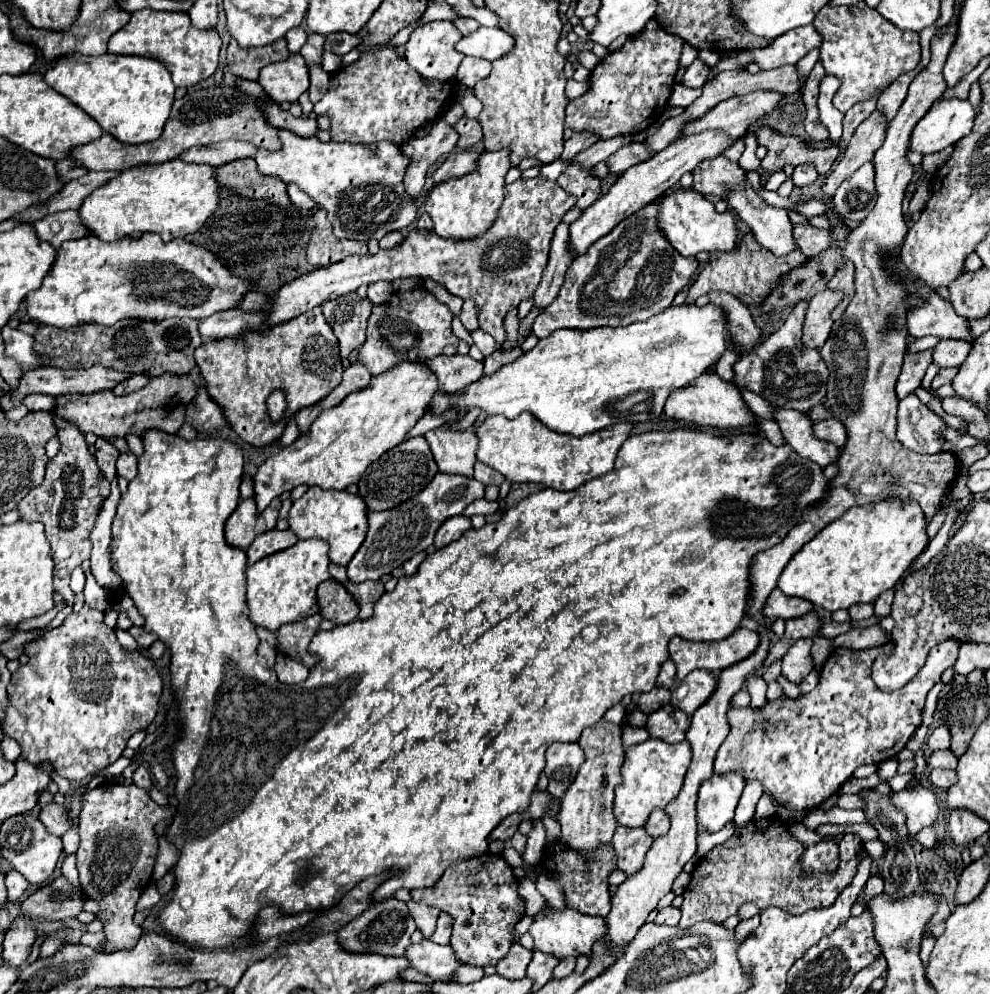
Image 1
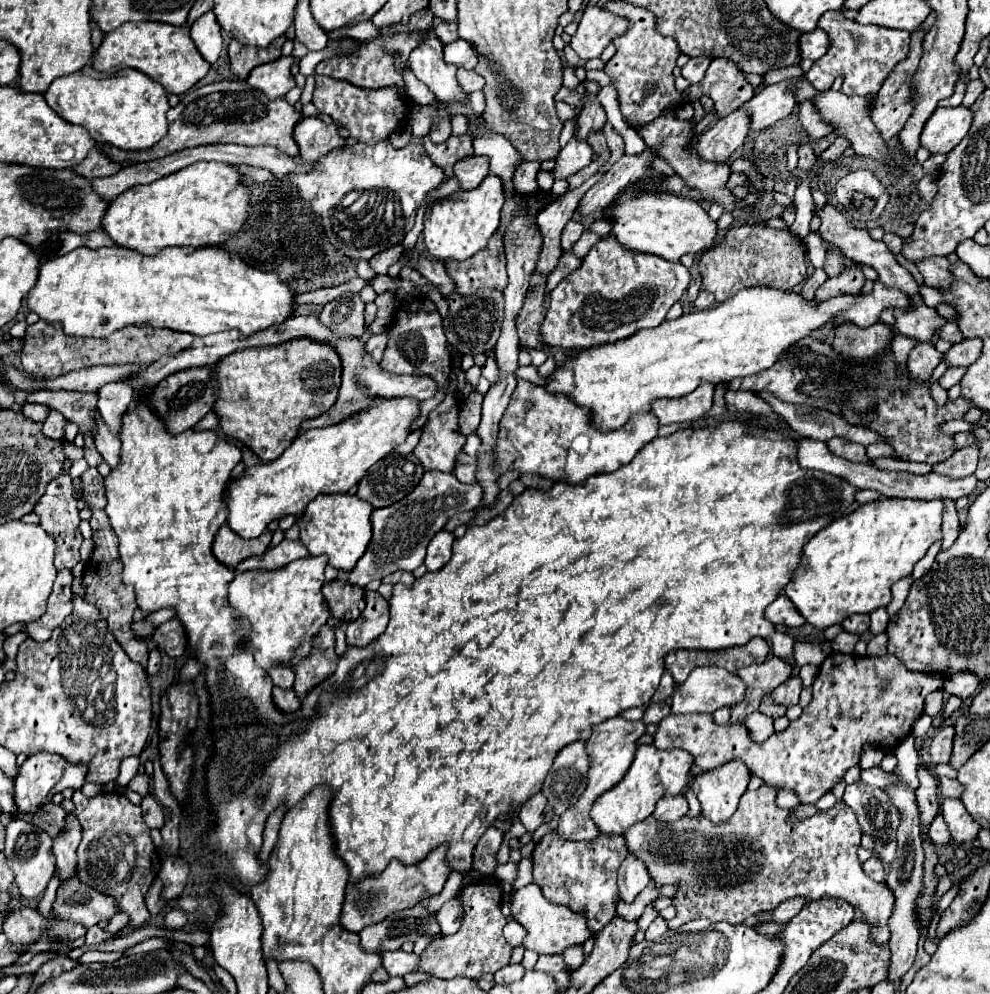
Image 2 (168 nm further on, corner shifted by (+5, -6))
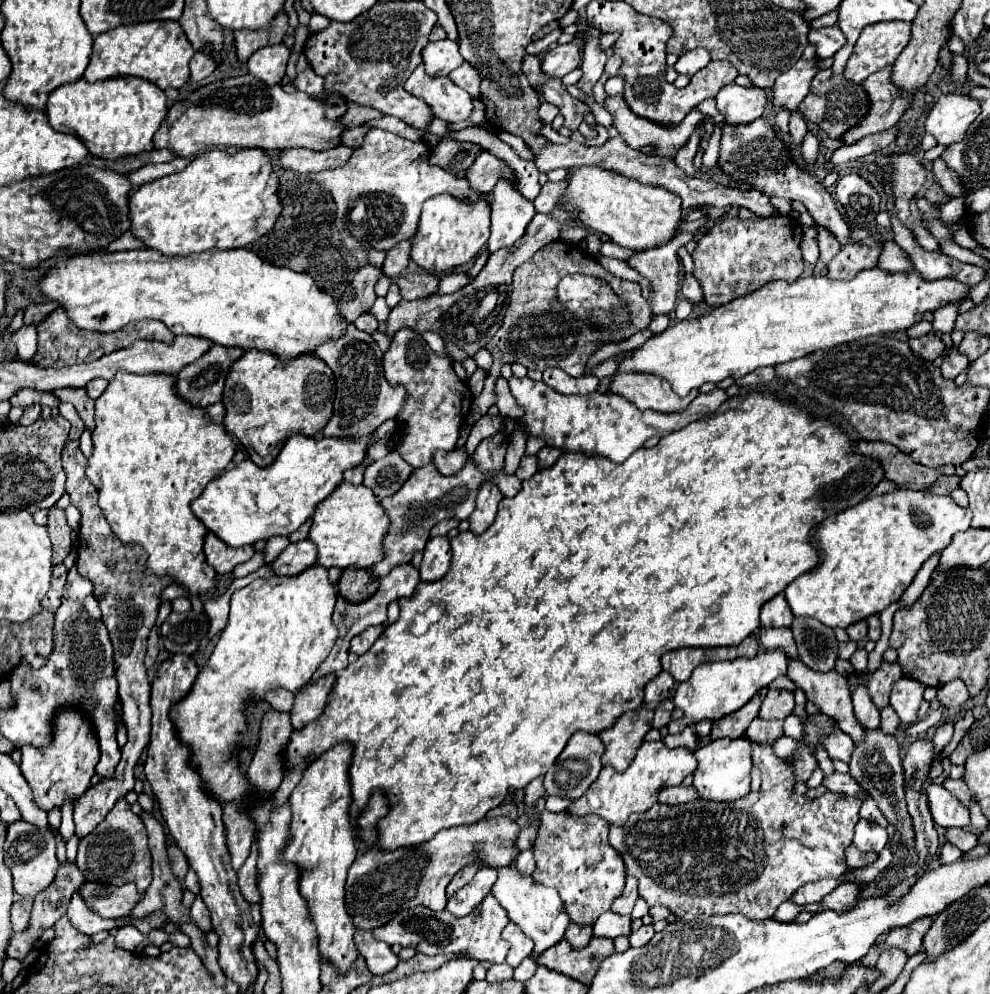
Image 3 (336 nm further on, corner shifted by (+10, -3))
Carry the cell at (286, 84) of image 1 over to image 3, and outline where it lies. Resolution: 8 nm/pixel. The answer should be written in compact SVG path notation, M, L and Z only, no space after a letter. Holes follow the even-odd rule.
M284 44L260 48L250 56L248 72L254 78L260 78L262 82L268 82L268 86L274 86L286 74L288 56L290 56L290 52L288 52L288 48Z

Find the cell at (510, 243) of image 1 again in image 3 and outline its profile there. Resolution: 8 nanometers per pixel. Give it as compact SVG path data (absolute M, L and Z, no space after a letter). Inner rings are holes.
M504 378L496 380L496 406L498 406L502 416L520 418L520 414L522 414L522 410L518 408L514 396L508 390L508 380L504 380Z

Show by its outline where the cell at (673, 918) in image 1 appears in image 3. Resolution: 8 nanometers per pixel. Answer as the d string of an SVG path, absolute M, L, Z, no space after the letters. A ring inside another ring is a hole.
M652 924L642 926L640 930L636 930L636 932L630 934L630 944L632 946L644 946L652 936L654 936L654 926Z

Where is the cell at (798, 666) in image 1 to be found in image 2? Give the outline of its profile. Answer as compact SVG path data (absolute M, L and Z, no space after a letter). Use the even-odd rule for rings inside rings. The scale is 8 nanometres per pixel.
M795 677L795 679L787 679L785 683L781 683L781 687L777 687L773 691L773 703L777 705L785 705L785 707L791 707L791 705L797 705L799 703L799 693L801 693L801 679Z

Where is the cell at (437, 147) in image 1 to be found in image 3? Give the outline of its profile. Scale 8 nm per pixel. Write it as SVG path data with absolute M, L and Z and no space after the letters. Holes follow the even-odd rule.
M378 2L368 14L360 14L352 22L330 22L326 30L310 34L304 54L314 72L326 80L326 90L338 92L350 102L376 108L382 114L396 116L428 134L434 114L426 102L404 90L404 82L420 64L422 48L428 44L434 24L436 14L424 2Z

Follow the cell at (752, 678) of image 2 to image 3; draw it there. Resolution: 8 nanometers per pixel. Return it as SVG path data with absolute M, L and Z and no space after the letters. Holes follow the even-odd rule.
M768 688L760 690L760 696L754 696L750 702L746 702L740 710L736 710L736 714L728 714L728 718L720 718L720 722L714 722L710 740L740 738L744 734L744 730L748 728L748 724L754 720L754 716L758 716L758 710L760 710L760 704L762 704L766 692L768 692Z

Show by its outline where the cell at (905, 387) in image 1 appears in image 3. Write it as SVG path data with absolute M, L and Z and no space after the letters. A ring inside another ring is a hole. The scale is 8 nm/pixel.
M922 336L916 340L908 340L912 352L916 352L920 358L934 362L942 352L944 352L944 342L940 338L930 338L930 336Z

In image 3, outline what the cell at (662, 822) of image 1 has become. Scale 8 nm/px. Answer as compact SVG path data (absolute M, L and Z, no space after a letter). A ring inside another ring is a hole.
M674 786L674 788L664 788L658 794L658 802L660 804L668 804L668 806L678 806L678 804L686 804L696 800L698 794L692 786Z

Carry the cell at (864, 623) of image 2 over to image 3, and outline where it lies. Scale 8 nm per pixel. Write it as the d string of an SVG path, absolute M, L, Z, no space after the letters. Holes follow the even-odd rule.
M856 622L856 626L848 626L846 632L848 632L850 640L860 642L860 640L866 638L866 634L868 634L868 626L866 626L866 622Z

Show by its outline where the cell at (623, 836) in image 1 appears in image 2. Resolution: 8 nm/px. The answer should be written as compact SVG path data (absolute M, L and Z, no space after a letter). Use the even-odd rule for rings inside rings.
M629 855L621 869L619 869L619 891L621 891L621 899L625 903L631 903L651 881L647 869L641 865L641 861L637 861L633 855Z

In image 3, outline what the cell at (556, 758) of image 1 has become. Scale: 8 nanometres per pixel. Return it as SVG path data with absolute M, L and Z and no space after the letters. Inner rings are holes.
M588 732L572 734L566 748L562 750L562 754L556 758L554 766L544 776L546 794L548 796L560 796L560 798L566 798L566 800L580 798L600 774L600 768L602 768L600 756L602 756L602 752L604 752L604 744L600 742L600 738L596 734L588 734Z

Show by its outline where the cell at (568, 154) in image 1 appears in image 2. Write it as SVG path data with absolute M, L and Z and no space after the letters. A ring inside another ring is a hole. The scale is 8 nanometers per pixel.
M583 81L585 93L587 93L587 103L579 115L579 139L587 139L589 131L599 131L605 125L605 111L603 105L597 101L599 85L595 81Z

